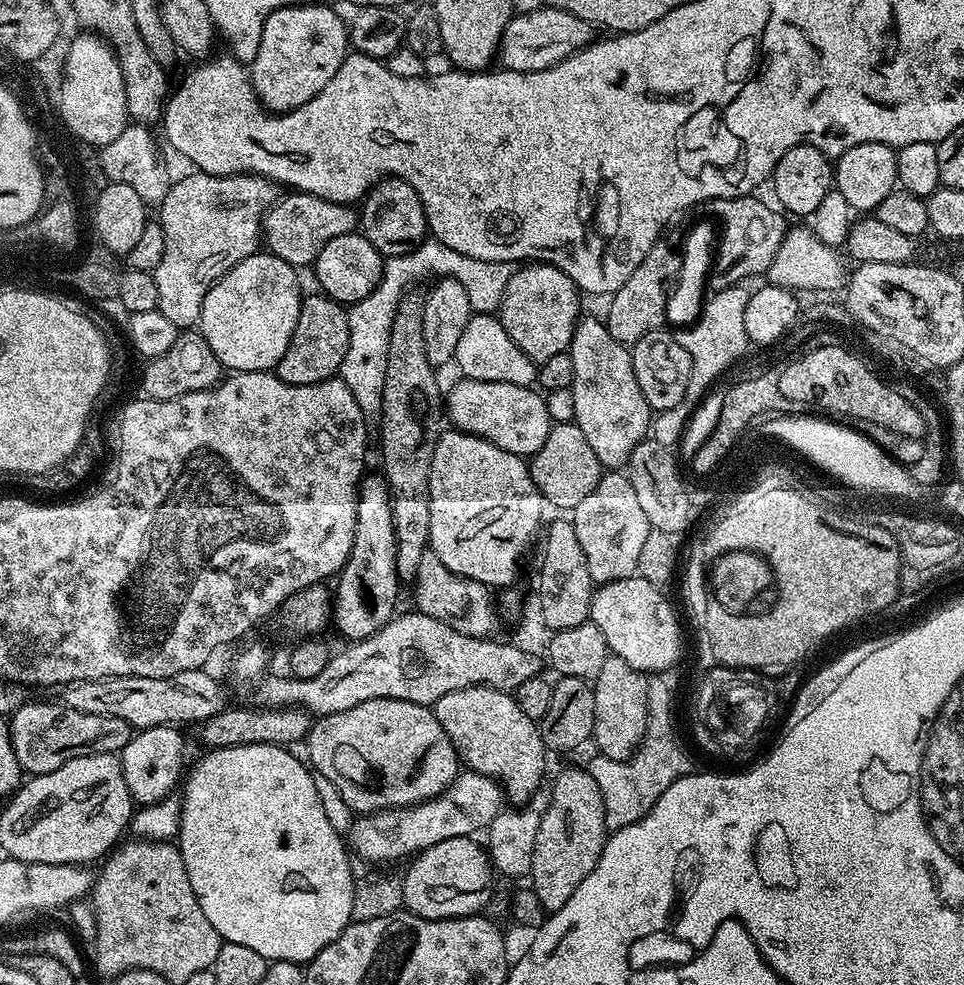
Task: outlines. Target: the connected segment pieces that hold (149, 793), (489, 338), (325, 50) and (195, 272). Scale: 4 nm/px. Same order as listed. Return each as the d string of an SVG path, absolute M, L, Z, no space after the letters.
M170 724L139 729L118 753L126 786L137 805L158 804L177 791L186 772L184 736L180 732L179 727Z
M474 314L466 322L466 330L462 330L462 338L458 338L458 350L454 364L460 367L459 375L482 382L514 383L515 386L532 386L538 380L538 368L532 359L518 346L514 346L514 338L506 334L504 323L492 314Z
M305 2L302 6L286 6L282 10L274 10L270 18L266 18L266 26L262 26L262 43L258 46L258 54L250 65L250 79L256 97L269 112L289 112L314 98L338 74L338 66L350 55L350 28L338 13L324 4Z
M199 170L189 171L189 176L184 176L180 181L173 183L168 189L166 198L158 205L158 222L162 226L162 234L166 238L166 250L162 250L162 262L158 262L154 273L158 282L158 306L156 311L161 312L170 322L174 322L174 326L178 330L188 330L200 323L200 307L206 298L206 294L212 288L216 281L221 280L223 276L229 272L238 262L242 262L242 258L252 256L261 247L262 244L262 221L264 213L276 203L278 199L277 185L271 180L267 180L264 176L215 176L214 174L206 174Z

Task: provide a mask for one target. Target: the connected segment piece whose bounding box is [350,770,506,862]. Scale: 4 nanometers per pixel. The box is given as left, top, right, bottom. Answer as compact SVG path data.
M471 770L461 771L449 788L434 799L424 800L422 804L413 804L406 808L388 809L359 817L350 829L350 842L352 842L359 856L370 862L386 862L396 860L408 854L409 856L419 854L438 842L449 838L477 835L477 831L487 829L490 821L503 811L506 796L503 787L495 780L490 779L480 772Z

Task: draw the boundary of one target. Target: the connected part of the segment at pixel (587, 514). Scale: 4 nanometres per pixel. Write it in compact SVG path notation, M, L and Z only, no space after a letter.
M620 470L605 471L601 475L598 486L594 486L594 490L590 490L587 498L578 502L576 508L571 509L570 519L574 531L578 533L578 543L582 545L582 550L586 553L586 567L590 570L593 585L609 584L627 576L637 575L638 554L646 542L646 534L650 529L646 513L638 503L638 494L634 494L634 486L627 474Z

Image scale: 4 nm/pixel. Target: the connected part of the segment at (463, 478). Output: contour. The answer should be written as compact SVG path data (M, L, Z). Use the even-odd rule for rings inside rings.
M441 431L436 439L434 458L430 462L430 551L446 569L462 579L473 579L491 590L504 588L515 582L532 539L535 536L537 539L545 523L546 501L538 486L534 486L532 470L525 457L507 453L473 433L449 431Z

